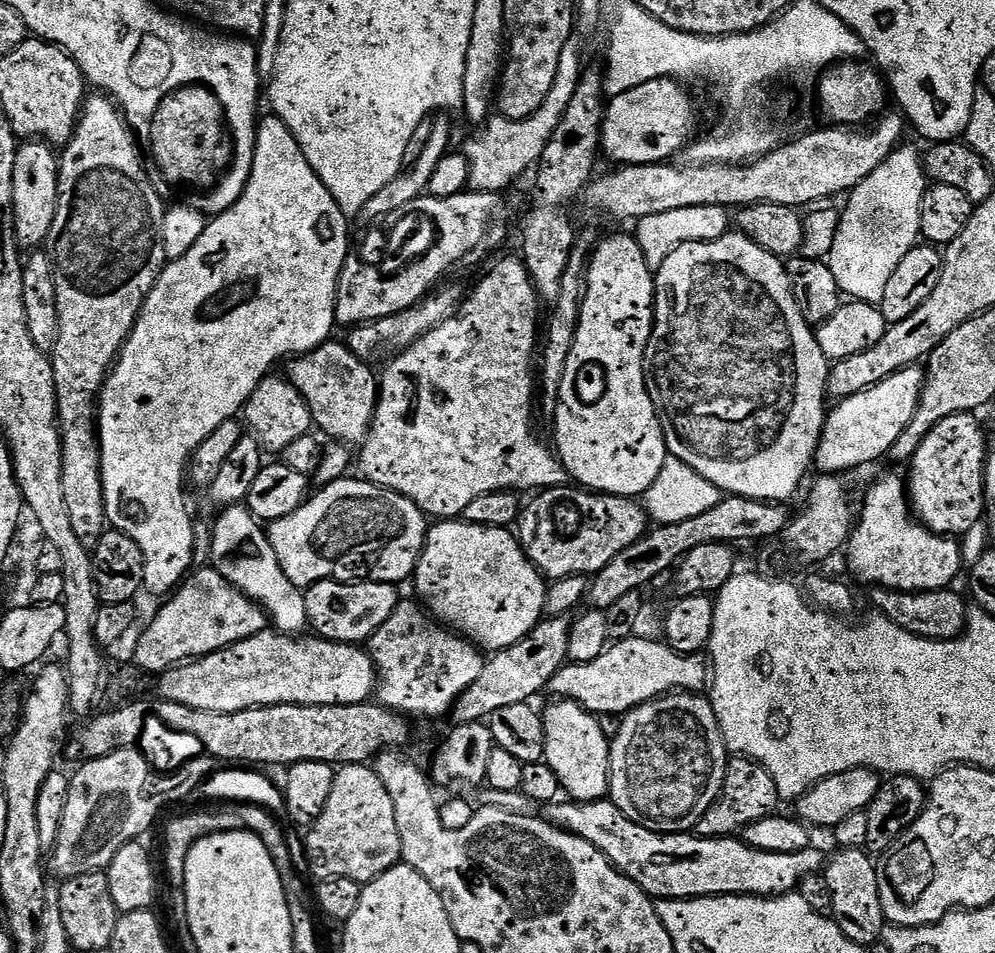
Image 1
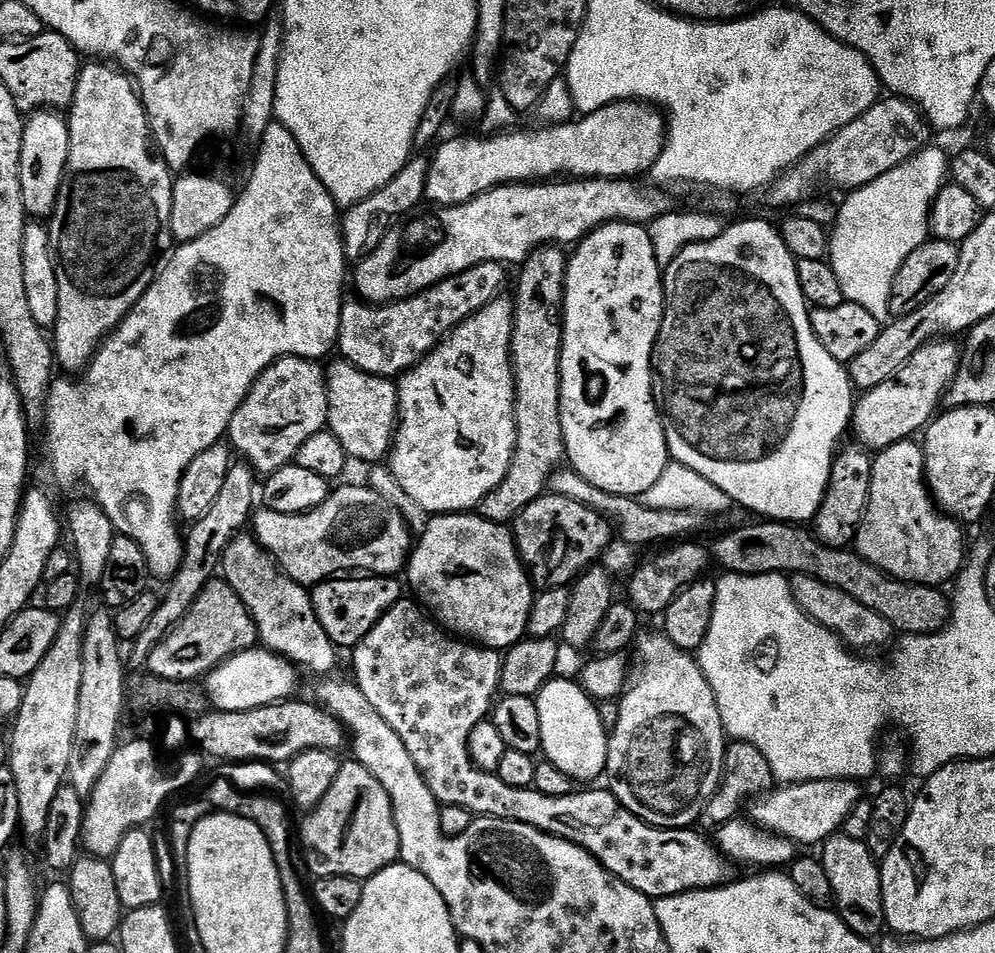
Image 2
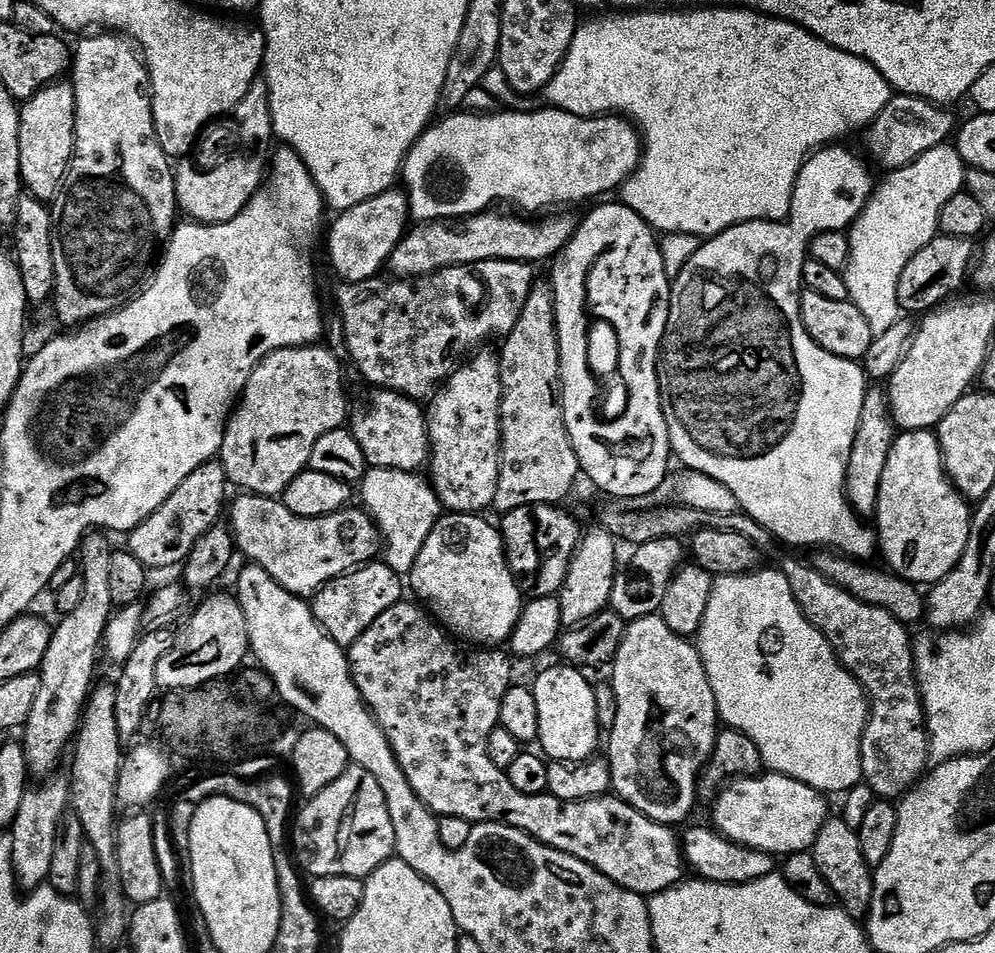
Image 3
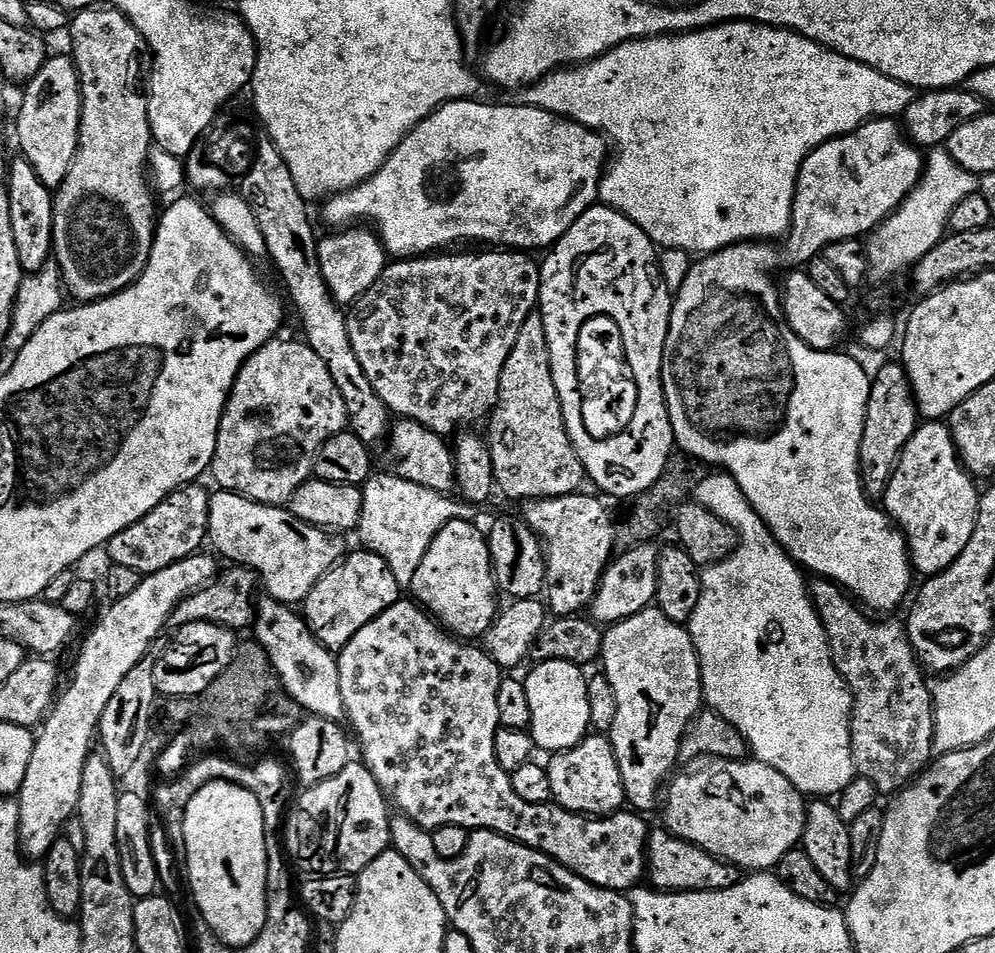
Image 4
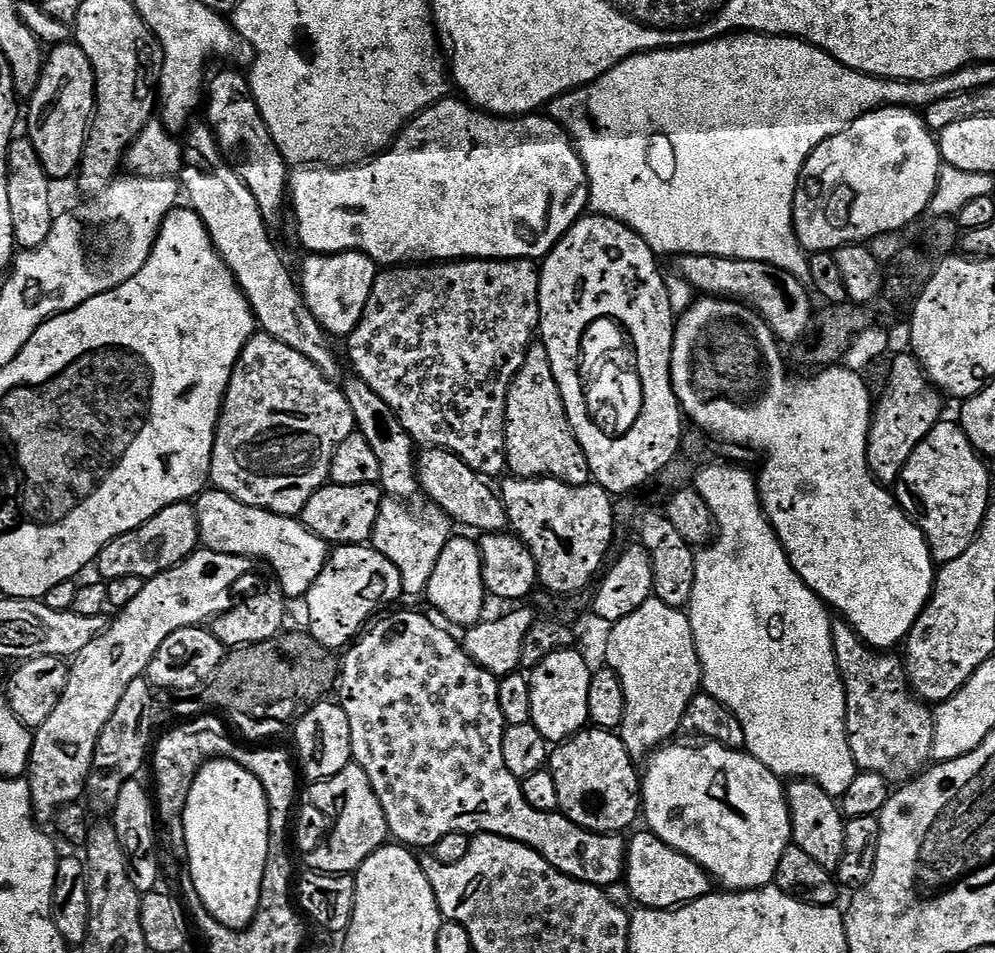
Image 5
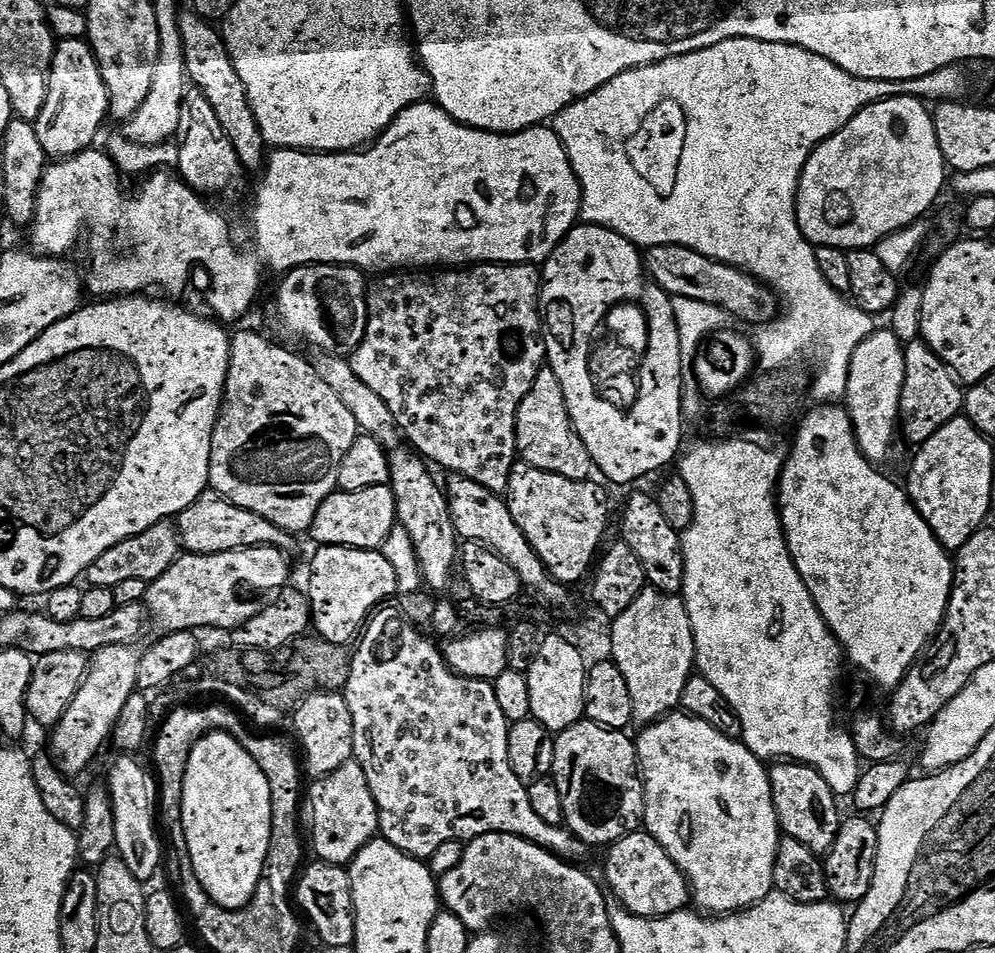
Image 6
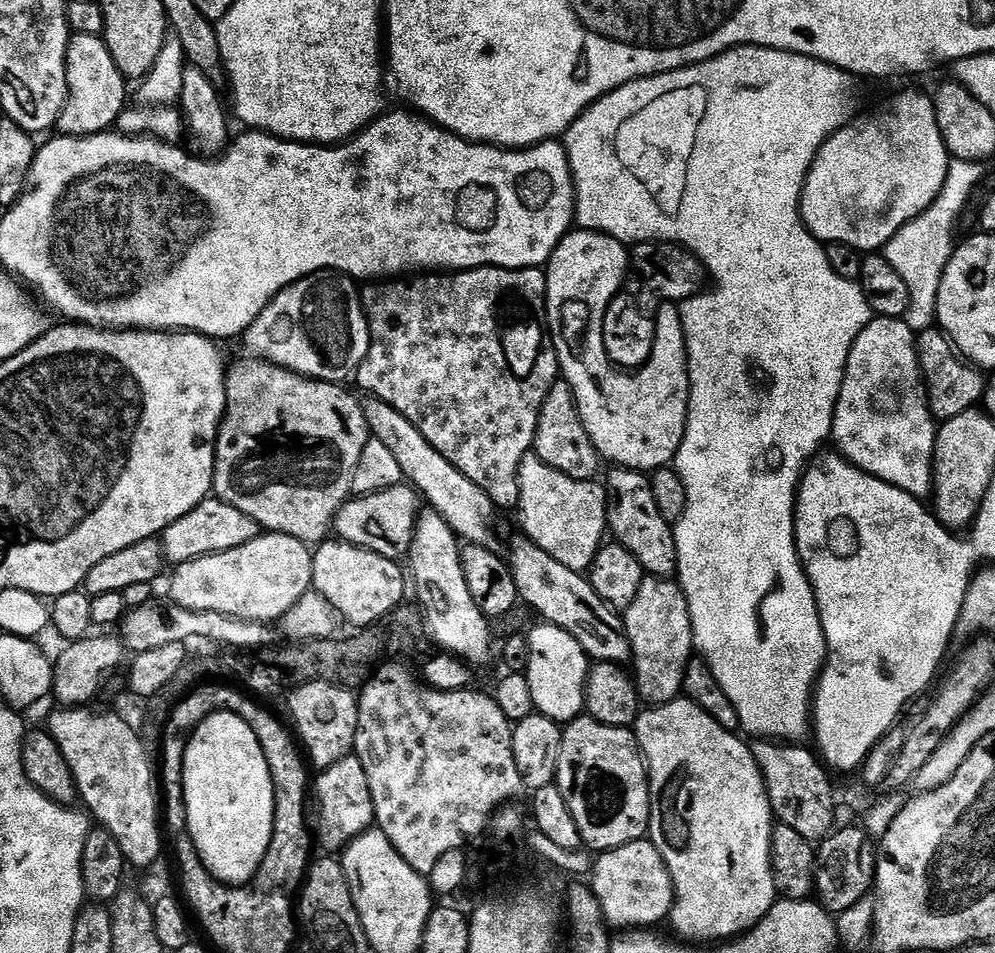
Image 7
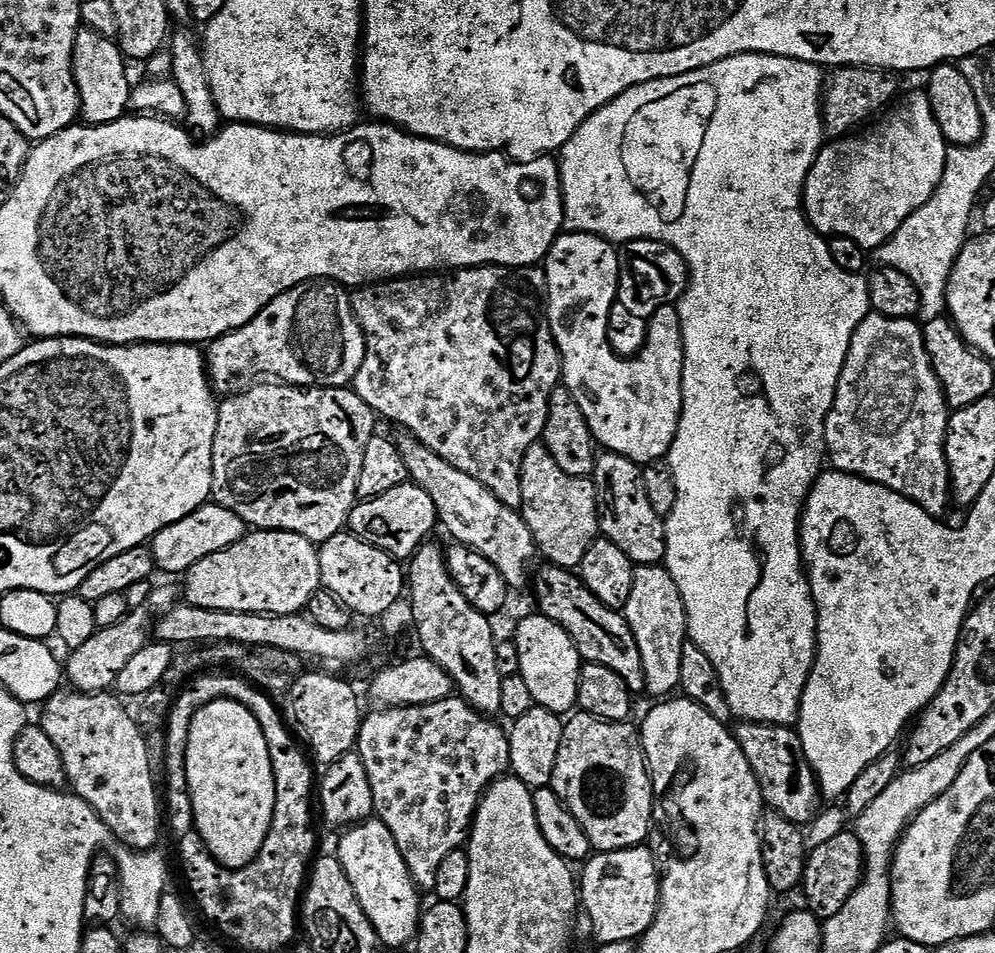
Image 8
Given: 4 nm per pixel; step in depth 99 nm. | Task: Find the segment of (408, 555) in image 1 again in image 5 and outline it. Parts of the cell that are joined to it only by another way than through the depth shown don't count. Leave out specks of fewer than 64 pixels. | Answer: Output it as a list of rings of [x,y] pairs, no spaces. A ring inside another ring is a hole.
[[[205,490],[200,493],[195,501],[196,517],[198,518],[198,530],[200,531],[200,543],[209,552],[218,554],[234,554],[249,561],[265,560],[272,567],[275,583],[280,585],[285,597],[307,597],[310,586],[322,574],[330,555],[330,546],[318,534],[311,532],[299,519],[291,516],[279,516],[270,510],[262,510],[254,506],[246,506],[238,502],[230,494],[215,490]]]

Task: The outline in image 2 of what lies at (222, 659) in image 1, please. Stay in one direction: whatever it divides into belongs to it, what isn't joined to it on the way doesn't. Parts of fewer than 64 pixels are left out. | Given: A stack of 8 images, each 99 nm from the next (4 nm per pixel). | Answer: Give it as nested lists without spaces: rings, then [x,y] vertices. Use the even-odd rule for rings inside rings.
[[[257,646],[247,648],[245,652],[236,652],[230,659],[223,660],[203,677],[202,687],[213,709],[222,712],[254,710],[295,697],[296,672],[294,665],[284,657],[269,652],[263,646]]]

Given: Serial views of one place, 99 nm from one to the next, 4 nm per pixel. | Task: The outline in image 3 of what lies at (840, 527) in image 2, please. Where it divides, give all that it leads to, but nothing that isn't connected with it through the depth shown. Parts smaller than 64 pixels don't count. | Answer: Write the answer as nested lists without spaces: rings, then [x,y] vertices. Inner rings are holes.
[[[880,386],[872,387],[869,387],[864,394],[862,418],[858,418],[858,434],[854,438],[854,446],[850,450],[850,462],[844,483],[848,503],[851,504],[856,515],[861,518],[875,517],[882,470],[886,470],[886,458],[890,458],[892,443],[896,441],[898,435],[898,429],[892,423],[892,411],[888,405],[887,391]]]

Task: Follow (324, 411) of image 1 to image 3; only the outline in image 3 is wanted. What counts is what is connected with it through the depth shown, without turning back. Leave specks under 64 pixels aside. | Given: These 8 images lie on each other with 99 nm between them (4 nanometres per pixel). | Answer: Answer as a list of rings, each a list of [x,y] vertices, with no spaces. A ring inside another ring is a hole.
[[[376,390],[371,394],[372,405],[368,408],[368,416],[353,415],[350,420],[350,431],[358,446],[362,446],[369,468],[389,467],[390,470],[419,473],[420,467],[423,464],[425,467],[430,460],[425,409],[400,392]]]

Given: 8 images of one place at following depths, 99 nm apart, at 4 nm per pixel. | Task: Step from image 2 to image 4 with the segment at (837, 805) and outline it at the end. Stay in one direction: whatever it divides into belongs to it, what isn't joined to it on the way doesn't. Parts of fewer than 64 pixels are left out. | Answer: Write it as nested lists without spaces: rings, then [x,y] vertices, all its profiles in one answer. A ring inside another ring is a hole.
[[[755,758],[713,759],[705,764],[708,764],[705,768],[700,768],[689,776],[676,774],[671,777],[662,800],[665,824],[663,827],[680,840],[697,844],[702,850],[714,854],[719,860],[735,864],[741,870],[760,874],[765,870],[775,869],[778,861],[803,841],[808,813],[804,793],[795,788],[785,776],[778,774],[778,770],[760,763]]]

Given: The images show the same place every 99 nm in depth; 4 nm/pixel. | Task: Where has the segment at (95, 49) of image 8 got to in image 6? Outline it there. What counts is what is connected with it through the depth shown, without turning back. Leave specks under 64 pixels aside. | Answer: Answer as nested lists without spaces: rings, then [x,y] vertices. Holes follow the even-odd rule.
[[[87,39],[61,40],[52,55],[52,69],[48,75],[46,106],[34,122],[38,142],[46,150],[49,161],[69,160],[79,152],[87,152],[93,147],[96,135],[109,119],[108,91],[106,82],[102,82],[100,67],[96,55]]]

